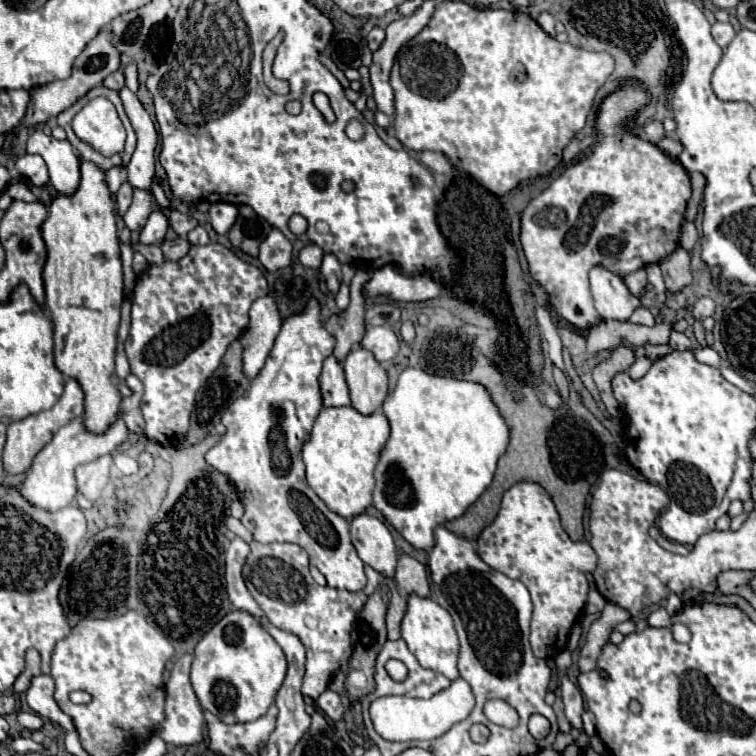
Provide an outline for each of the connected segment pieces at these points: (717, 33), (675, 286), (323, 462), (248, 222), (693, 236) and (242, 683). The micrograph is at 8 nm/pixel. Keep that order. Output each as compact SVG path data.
M715 22L713 26L711 26L711 34L713 34L713 38L717 40L717 44L725 50L727 46L729 46L729 42L735 38L735 30L733 30L733 26L729 24L729 22Z
M677 248L665 262L661 262L661 272L665 288L669 292L679 292L691 284L691 264L689 254L683 248Z
M351 406L321 410L311 432L311 440L303 446L303 462L307 468L309 486L331 512L337 512L341 518L349 520L373 504L373 472L387 438L389 422L383 412L363 416Z
M239 206L239 218L229 230L229 242L249 256L257 256L259 244L267 238L271 224L259 218L249 206Z
M685 224L681 230L681 246L691 254L697 246L697 240L699 240L699 234L697 234L695 224Z
M231 610L195 646L195 658L191 666L191 684L199 698L199 704L205 710L209 710L213 716L217 716L225 724L237 724L237 722L257 720L269 710L269 706L275 702L277 688L281 688L283 684L285 672L287 672L287 660L281 646L267 634L263 626L257 624L253 616L239 610Z

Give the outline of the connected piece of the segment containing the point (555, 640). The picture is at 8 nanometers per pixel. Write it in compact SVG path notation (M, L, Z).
M519 482L501 500L501 510L477 540L477 554L493 570L521 580L533 600L531 646L535 656L553 658L567 648L567 638L577 622L589 592L587 574L597 566L591 544L573 542L561 528L553 500L539 484Z

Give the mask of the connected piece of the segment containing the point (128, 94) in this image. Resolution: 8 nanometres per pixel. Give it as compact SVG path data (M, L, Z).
M129 88L119 90L119 96L121 96L121 100L125 104L125 112L137 132L137 148L127 166L129 184L133 188L149 190L153 176L155 176L155 146L157 146L159 136L157 136L151 116L147 114L147 110L139 102L139 98Z

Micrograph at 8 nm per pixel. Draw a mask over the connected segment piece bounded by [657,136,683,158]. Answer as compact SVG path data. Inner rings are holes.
M665 136L659 144L657 144L663 152L667 152L667 154L671 154L671 156L679 156L681 154L681 150L683 150L683 146L679 144L679 140L675 140L675 138L669 138L669 136Z

